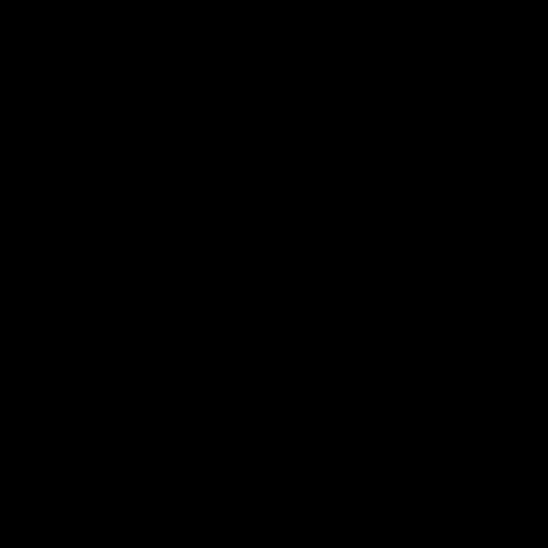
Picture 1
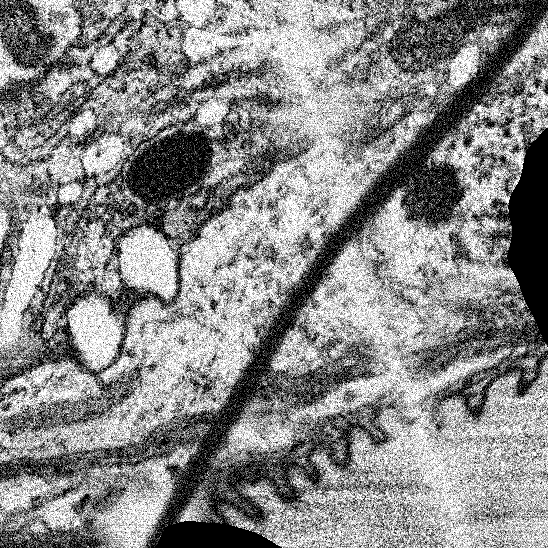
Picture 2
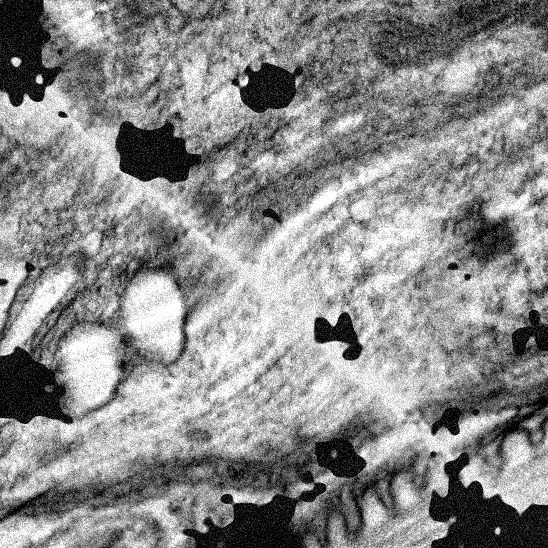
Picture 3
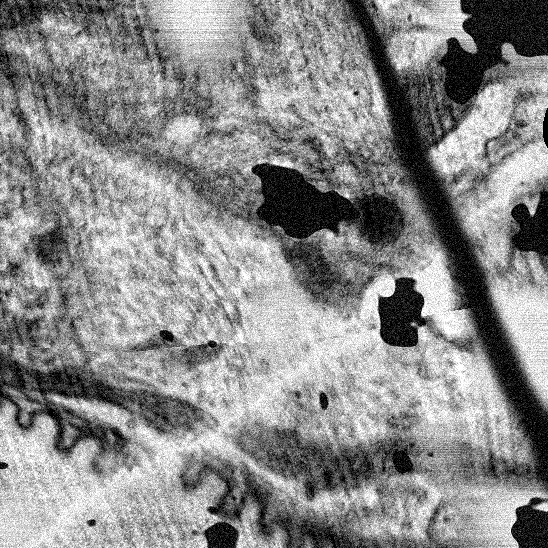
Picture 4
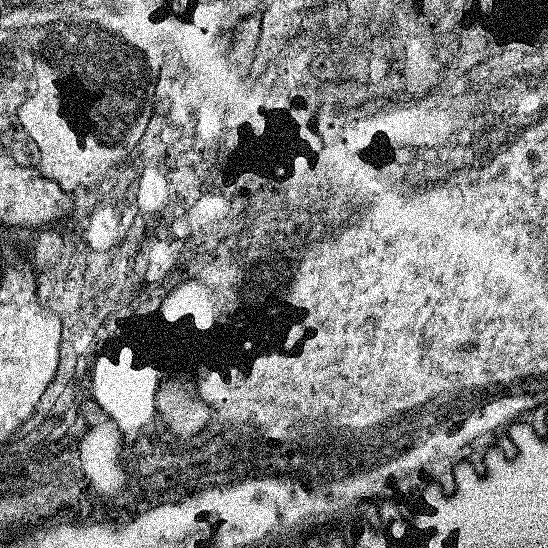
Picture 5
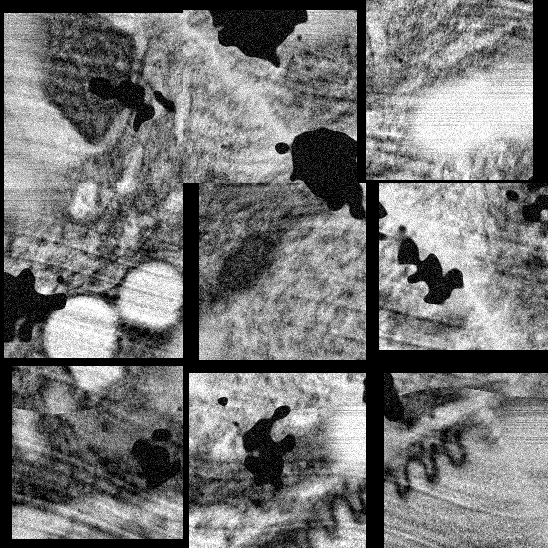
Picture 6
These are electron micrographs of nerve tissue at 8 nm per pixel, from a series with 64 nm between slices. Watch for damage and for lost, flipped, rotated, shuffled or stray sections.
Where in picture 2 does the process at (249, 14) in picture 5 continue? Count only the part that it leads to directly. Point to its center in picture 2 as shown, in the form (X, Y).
(0, 21)

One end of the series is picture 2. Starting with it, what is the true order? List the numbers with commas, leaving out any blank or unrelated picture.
2, 3, 4, 6, 5

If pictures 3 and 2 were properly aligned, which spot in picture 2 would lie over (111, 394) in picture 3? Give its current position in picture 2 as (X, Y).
(116, 353)

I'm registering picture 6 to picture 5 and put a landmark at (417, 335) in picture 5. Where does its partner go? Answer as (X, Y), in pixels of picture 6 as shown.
(389, 306)

